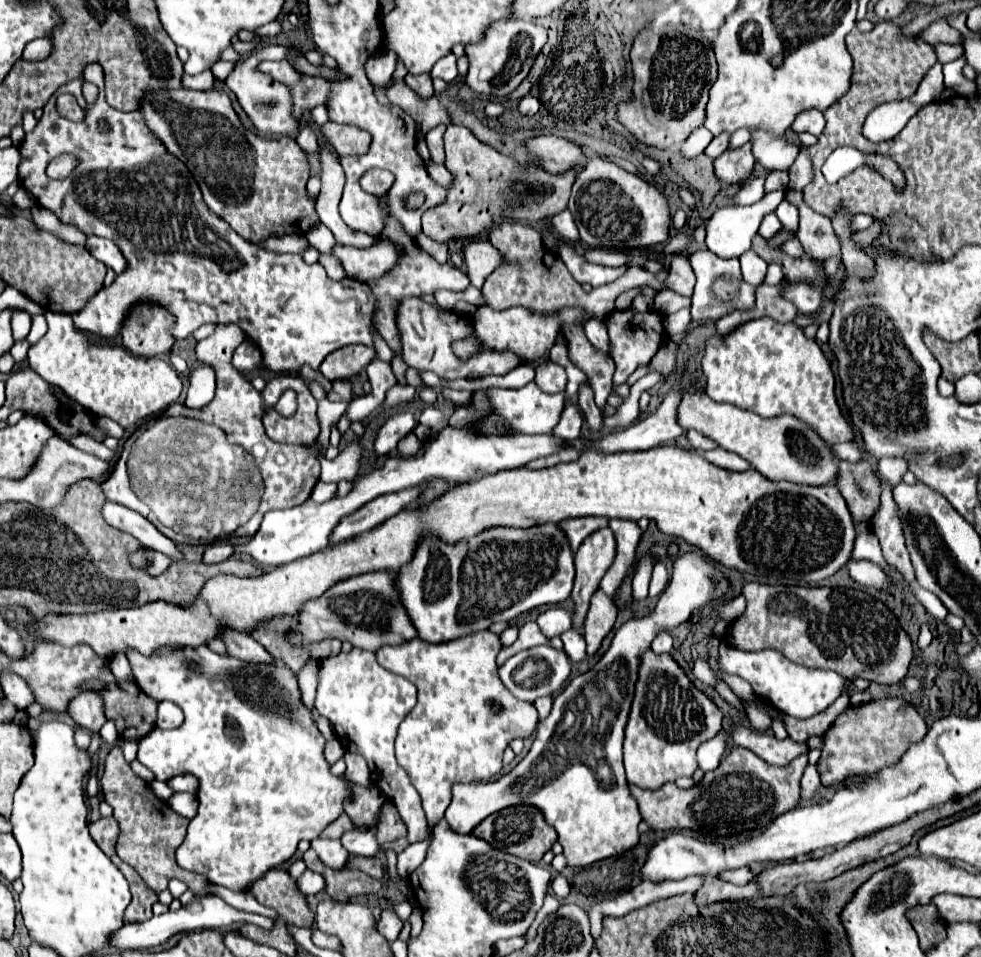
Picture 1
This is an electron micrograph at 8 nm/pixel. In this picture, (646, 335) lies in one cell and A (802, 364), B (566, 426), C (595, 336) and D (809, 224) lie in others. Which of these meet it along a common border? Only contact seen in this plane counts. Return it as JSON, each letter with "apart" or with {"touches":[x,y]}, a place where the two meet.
{"A":"apart","B":"apart","C":{"touches":[608,334]},"D":"apart"}

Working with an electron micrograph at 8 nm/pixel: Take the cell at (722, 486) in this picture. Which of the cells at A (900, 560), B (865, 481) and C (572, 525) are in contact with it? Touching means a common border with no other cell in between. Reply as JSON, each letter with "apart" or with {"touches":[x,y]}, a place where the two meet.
{"A":{"touches":[854,527]},"B":{"touches":[843,499]},"C":{"touches":[582,517]}}

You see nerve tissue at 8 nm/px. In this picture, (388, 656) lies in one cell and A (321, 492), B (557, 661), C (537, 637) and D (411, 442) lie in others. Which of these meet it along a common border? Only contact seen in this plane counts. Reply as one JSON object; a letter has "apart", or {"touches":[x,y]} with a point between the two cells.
{"A":"apart","B":{"touches":[509,690]},"C":{"touches":[496,657]},"D":"apart"}

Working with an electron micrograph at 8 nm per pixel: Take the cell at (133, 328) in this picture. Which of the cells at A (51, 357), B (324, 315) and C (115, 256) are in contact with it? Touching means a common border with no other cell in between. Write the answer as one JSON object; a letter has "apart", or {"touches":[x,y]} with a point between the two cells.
{"A":{"touches":[137,355]},"B":{"touches":[154,306]},"C":"apart"}

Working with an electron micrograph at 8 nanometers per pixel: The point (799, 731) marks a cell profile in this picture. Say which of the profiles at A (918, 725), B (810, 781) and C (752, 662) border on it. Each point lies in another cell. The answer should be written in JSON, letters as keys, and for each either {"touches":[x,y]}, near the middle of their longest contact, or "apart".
{"A":{"touches":[836,719]},"B":"apart","C":{"touches":[813,716]}}

